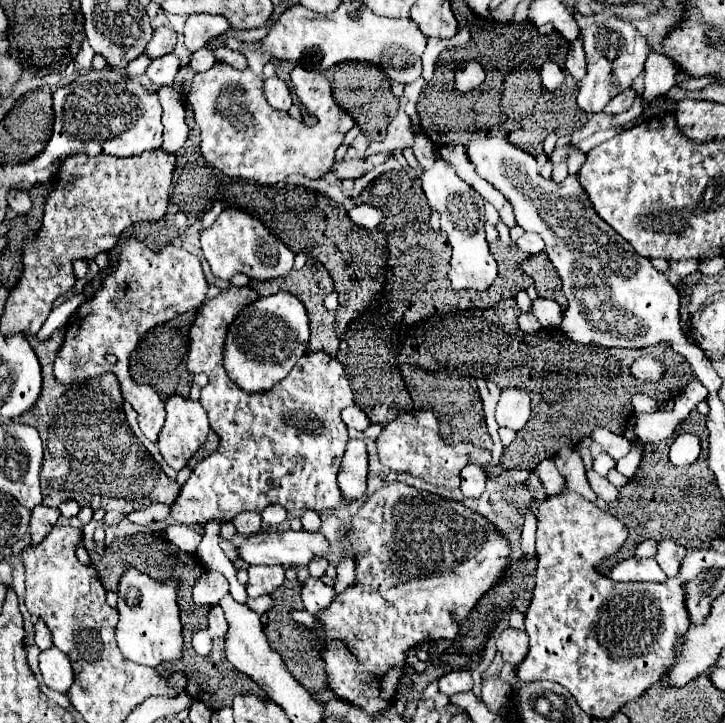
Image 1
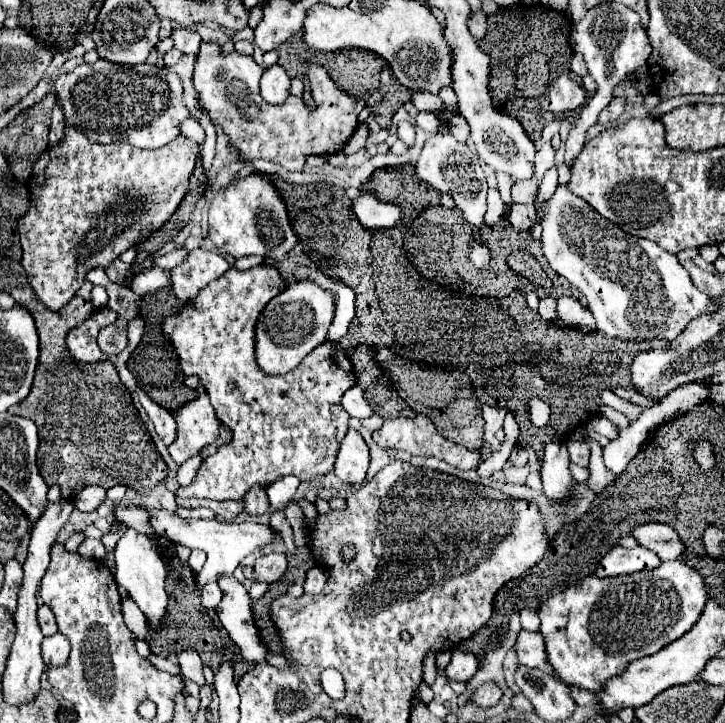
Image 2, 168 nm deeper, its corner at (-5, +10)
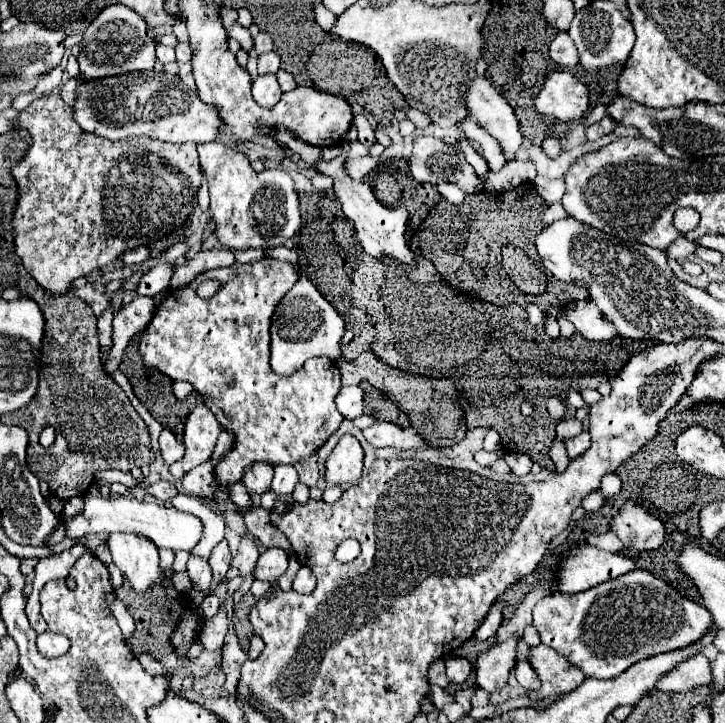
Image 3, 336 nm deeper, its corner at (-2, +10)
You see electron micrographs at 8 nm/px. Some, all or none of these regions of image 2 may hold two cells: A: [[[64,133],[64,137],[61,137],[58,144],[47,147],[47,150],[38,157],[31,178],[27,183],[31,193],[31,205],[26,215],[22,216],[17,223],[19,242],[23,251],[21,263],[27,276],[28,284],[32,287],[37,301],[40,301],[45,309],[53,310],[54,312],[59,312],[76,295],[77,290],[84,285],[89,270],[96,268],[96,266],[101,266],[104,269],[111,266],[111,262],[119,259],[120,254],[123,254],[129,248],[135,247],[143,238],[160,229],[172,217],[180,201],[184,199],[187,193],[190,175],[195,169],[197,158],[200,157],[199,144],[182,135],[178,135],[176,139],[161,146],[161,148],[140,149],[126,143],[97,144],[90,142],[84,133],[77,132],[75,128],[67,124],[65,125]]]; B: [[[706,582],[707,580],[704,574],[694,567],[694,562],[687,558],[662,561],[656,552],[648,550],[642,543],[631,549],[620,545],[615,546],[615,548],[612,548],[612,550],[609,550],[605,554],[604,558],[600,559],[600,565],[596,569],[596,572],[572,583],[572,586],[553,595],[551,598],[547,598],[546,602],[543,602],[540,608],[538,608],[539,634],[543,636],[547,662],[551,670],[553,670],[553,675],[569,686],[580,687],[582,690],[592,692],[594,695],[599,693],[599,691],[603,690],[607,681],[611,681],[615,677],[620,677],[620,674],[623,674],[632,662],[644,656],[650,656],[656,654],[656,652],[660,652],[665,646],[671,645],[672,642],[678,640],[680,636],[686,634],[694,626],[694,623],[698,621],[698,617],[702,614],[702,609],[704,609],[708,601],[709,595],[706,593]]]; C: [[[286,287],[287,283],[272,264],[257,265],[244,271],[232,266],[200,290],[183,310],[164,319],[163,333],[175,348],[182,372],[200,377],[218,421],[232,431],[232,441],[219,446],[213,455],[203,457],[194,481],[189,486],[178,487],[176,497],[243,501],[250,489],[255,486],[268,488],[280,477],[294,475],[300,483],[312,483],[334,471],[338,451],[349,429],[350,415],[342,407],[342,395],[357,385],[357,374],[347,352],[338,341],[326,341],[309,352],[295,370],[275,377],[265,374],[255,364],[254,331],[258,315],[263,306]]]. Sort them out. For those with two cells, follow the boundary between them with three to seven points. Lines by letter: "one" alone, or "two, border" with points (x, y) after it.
A: one
B: two, border (663, 561), (652, 569), (641, 569), (630, 574), (599, 577), (592, 573)
C: one

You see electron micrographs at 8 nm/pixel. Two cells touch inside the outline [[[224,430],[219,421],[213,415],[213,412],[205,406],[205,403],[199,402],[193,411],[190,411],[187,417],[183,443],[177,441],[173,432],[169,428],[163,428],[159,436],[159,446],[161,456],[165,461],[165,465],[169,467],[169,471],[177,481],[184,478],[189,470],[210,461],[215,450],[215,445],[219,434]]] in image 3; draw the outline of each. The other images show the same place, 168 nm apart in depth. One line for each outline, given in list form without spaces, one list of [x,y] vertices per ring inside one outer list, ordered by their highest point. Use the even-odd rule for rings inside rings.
[[[199,402],[187,417],[184,429],[184,457],[169,467],[177,481],[184,478],[189,470],[210,461],[219,434],[224,430],[213,412]]]
[[[163,428],[158,439],[161,456],[167,467],[171,467],[174,462],[180,461],[184,457],[184,443],[178,442],[169,428]]]

